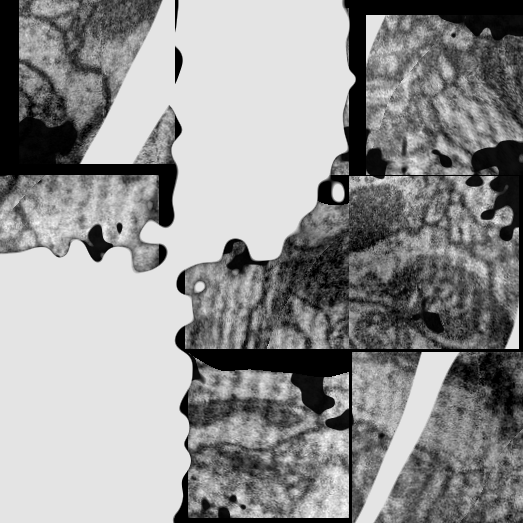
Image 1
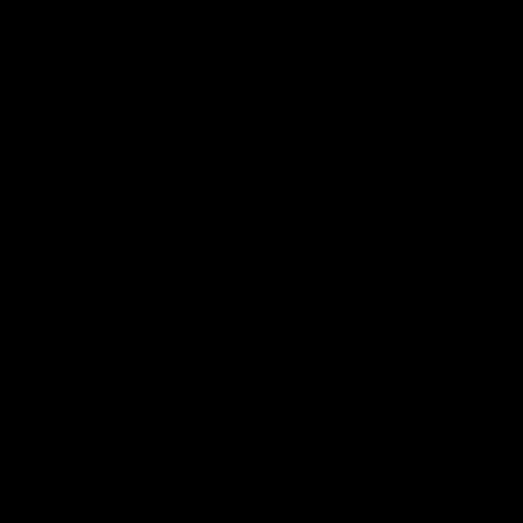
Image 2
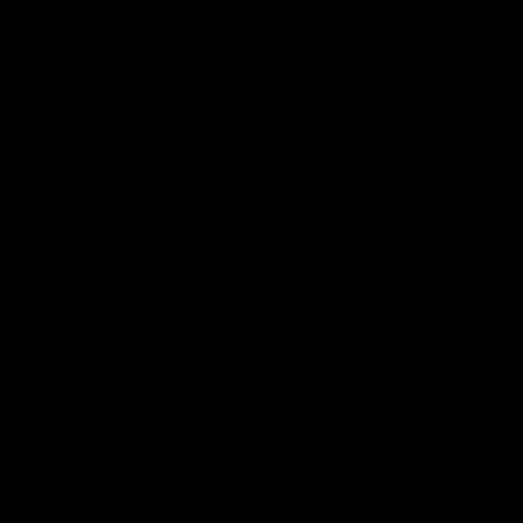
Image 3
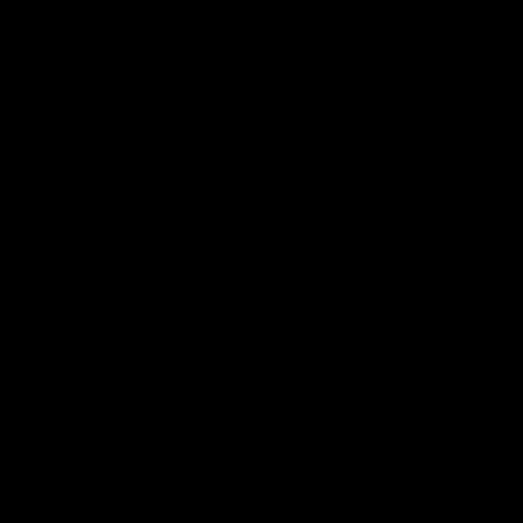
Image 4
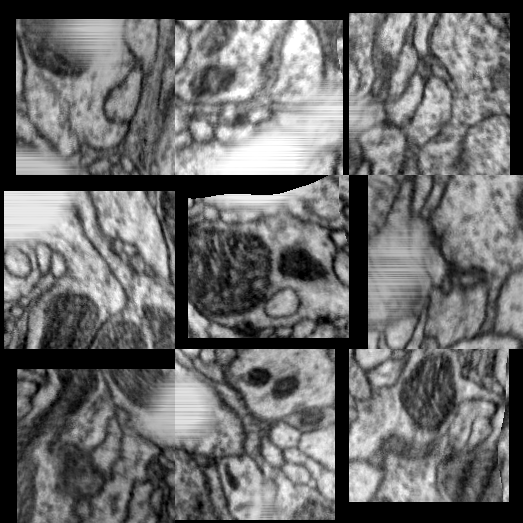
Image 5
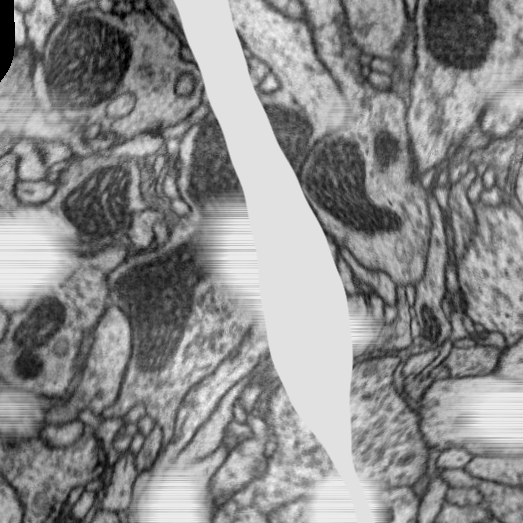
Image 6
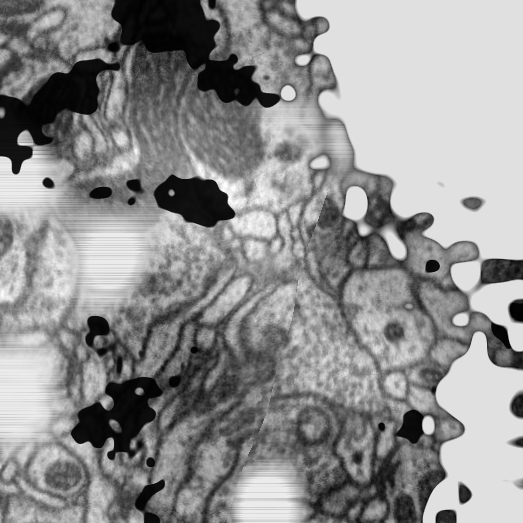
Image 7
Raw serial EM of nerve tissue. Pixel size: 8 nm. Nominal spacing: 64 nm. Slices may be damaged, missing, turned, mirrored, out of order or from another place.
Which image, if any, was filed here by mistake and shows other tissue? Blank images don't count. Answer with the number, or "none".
1

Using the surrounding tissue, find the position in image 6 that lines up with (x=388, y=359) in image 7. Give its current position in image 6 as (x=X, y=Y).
(x=448, y=440)

